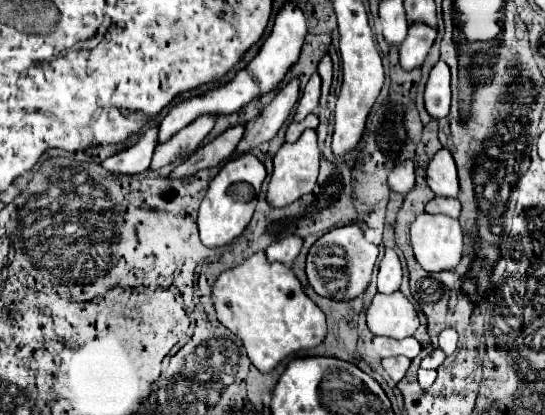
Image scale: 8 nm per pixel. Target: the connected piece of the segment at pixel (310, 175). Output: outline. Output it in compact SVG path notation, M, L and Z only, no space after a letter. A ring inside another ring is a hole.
M305 130L301 138L293 144L283 144L279 152L273 158L273 174L269 180L267 188L267 202L273 208L285 208L299 200L301 196L313 192L313 186L317 182L317 172L319 172L319 160L321 160L321 150L317 144L317 132L315 130Z

